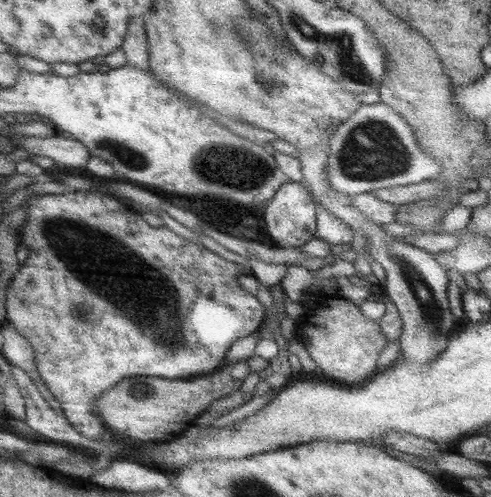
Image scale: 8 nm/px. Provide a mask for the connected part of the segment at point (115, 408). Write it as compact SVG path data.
M223 369L193 379L164 379L158 376L127 377L118 385L112 386L104 392L104 395L100 395L96 399L94 408L98 408L103 424L110 428L114 434L120 434L120 436L125 434L140 441L161 442L185 432L186 427L194 423L197 416L204 413L217 400L238 391L242 384L242 381L235 380Z

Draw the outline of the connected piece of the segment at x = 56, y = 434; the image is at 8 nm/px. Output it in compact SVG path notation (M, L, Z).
M14 364L10 365L10 368L26 403L26 425L46 437L51 443L65 442L84 448L96 446L96 450L100 450L98 442L92 442L90 438L85 438L76 432L65 416L58 414L49 406L42 393L38 391L38 387L32 383L28 373Z

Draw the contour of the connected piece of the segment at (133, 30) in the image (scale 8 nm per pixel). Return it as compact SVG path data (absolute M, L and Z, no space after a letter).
M132 18L128 22L128 30L121 46L124 49L127 62L126 64L137 66L142 70L148 71L149 52L147 52L146 29L144 29L144 22L140 18Z

